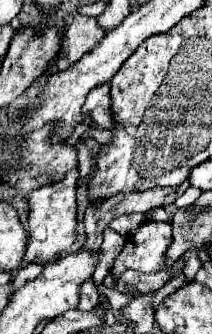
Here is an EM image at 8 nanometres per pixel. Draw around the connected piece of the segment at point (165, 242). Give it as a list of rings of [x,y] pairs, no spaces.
[[[143,223],[131,237],[127,237],[123,251],[115,259],[111,275],[119,279],[121,273],[125,273],[125,269],[135,269],[139,273],[167,269],[171,277],[181,275],[185,267],[183,257],[179,257],[173,265],[167,265],[167,249],[171,241],[173,235],[169,223]]]

